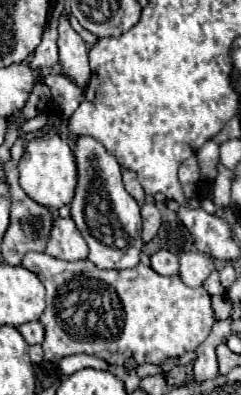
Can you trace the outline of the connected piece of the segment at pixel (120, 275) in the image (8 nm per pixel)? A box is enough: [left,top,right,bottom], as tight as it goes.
[22,251,216,367]

